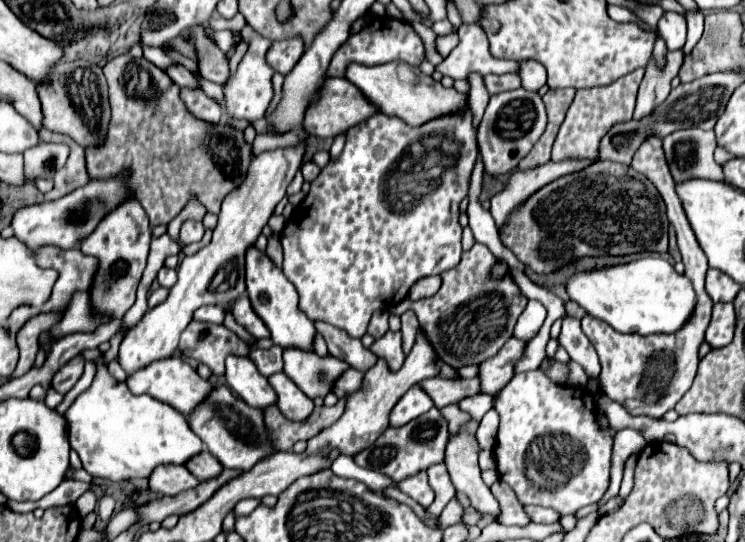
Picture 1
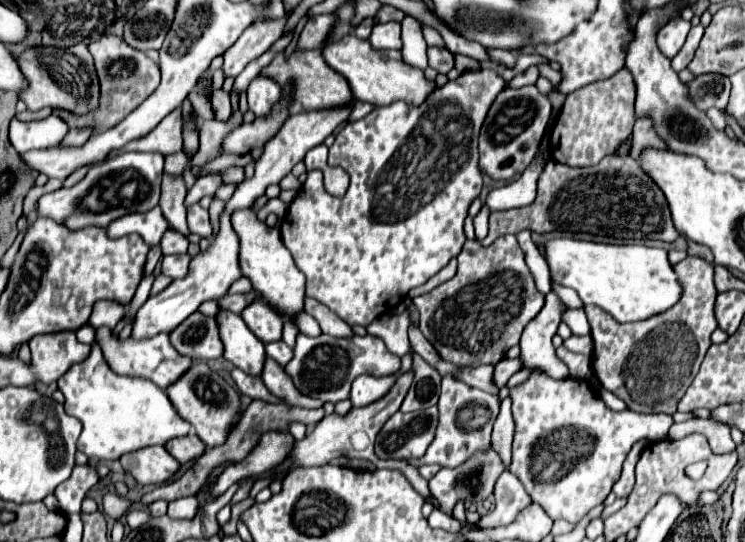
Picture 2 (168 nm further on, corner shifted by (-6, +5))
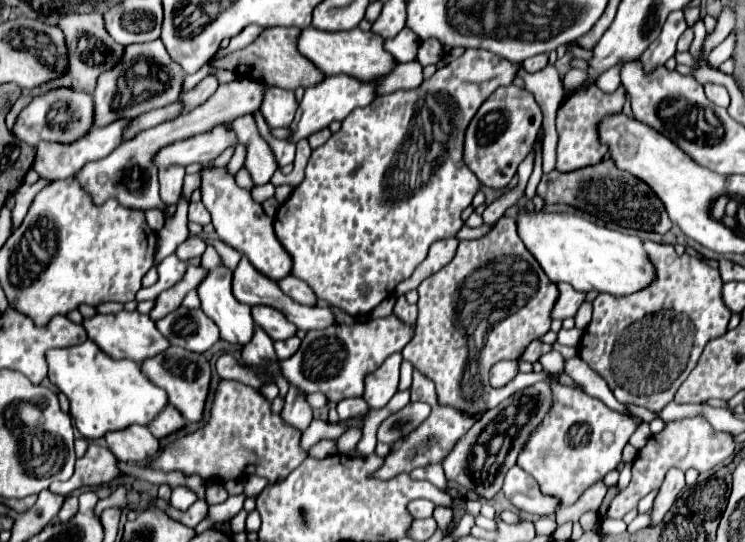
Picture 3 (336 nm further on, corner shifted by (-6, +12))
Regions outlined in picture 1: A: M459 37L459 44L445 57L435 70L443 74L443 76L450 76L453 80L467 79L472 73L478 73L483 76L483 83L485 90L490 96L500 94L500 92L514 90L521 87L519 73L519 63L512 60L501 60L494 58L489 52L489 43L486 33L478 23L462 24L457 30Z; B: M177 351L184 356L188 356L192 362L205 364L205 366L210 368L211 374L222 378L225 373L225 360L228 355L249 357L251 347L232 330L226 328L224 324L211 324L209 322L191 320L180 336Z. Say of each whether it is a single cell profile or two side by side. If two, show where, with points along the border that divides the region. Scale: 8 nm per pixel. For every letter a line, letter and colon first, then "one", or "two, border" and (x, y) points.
A: two, border (517, 73), (487, 73), (483, 77)
B: one

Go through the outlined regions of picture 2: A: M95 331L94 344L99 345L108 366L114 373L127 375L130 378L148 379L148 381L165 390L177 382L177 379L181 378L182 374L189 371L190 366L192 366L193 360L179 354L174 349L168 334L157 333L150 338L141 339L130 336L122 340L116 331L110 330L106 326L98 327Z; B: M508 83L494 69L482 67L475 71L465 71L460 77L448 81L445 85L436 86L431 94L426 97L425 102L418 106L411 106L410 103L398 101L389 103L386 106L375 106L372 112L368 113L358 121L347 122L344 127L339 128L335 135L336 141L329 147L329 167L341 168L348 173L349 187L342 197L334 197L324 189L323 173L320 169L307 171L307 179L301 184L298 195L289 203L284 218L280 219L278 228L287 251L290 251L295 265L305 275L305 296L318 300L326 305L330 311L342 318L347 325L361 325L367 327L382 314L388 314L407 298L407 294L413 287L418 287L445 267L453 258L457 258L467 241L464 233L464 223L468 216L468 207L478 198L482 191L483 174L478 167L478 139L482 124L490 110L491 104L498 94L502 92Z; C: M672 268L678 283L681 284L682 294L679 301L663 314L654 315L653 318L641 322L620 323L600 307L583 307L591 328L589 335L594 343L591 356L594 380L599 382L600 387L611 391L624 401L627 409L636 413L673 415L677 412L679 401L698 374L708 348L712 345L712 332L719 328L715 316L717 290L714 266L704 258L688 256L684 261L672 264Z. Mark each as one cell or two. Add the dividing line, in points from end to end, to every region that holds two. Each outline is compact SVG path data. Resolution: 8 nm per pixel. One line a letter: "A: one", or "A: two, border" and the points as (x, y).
A: one
B: one
C: one

